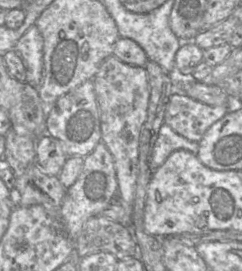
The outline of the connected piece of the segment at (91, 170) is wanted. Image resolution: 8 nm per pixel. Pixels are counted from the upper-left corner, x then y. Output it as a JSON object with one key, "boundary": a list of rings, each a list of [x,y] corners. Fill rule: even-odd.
{"boundary":[[[101,141],[94,150],[84,157],[83,169],[75,183],[67,188],[65,197],[59,208],[59,216],[63,227],[71,240],[80,234],[85,222],[93,216],[100,215],[112,202],[118,191],[118,182],[113,156]]]}

